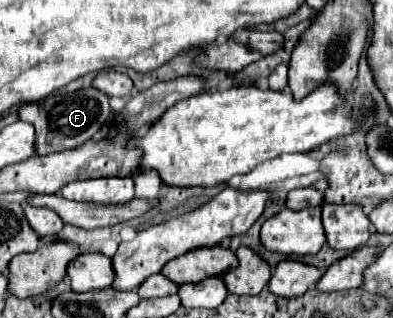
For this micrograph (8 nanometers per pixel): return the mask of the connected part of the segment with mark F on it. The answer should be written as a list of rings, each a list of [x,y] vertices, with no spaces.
[[[85,87],[73,93],[57,93],[43,101],[27,103],[19,109],[19,117],[31,123],[37,131],[37,155],[67,151],[83,145],[101,131],[101,127],[109,121],[111,113],[113,111],[109,105],[109,97],[105,93],[99,93],[99,89],[95,87]]]

